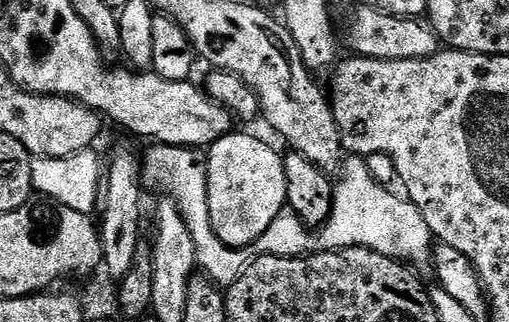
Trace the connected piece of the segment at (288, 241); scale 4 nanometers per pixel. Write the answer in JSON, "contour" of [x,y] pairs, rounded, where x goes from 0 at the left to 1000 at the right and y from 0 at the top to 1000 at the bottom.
{"contour":[[[306,447],[291,475],[281,475],[279,509],[287,534],[287,559],[299,571],[314,568],[324,584],[328,606],[350,640],[365,702],[373,714],[373,733],[381,739],[381,776],[385,780],[385,817],[391,842],[407,857],[426,888],[446,888],[479,845],[495,817],[499,786],[513,795],[603,795],[615,780],[613,720],[607,699],[595,696],[570,652],[556,652],[532,689],[530,708],[513,736],[485,770],[442,767],[415,702],[413,652],[407,624],[395,599],[385,599],[385,559],[401,565],[409,547],[403,509],[405,484],[391,460],[352,460],[332,447]]]}

